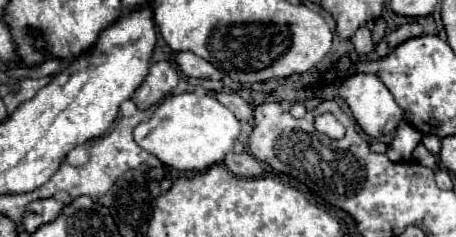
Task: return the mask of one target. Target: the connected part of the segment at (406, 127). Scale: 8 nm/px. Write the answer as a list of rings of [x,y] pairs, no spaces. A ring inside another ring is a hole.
[[[401,122],[397,128],[395,138],[389,142],[385,156],[391,162],[410,162],[412,160],[413,148],[417,146],[422,139],[422,133],[415,130],[411,124]]]

